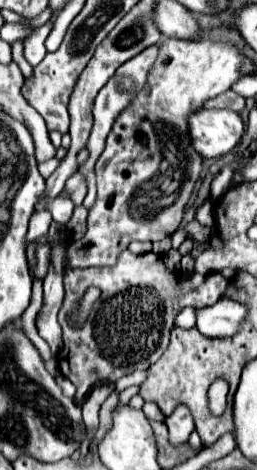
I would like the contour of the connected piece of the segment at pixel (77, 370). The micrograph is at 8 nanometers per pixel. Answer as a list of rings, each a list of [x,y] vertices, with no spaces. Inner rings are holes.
[[[128,249],[118,257],[114,267],[100,269],[64,269],[64,289],[66,297],[62,309],[58,313],[58,321],[64,331],[64,347],[66,355],[58,359],[60,373],[68,377],[76,385],[76,399],[84,399],[88,391],[98,387],[98,383],[116,383],[120,377],[130,375],[136,369],[148,369],[152,363],[160,359],[170,341],[170,331],[174,327],[176,315],[184,307],[208,307],[216,303],[228,279],[222,273],[212,273],[204,279],[204,283],[196,289],[196,295],[182,295],[180,301],[172,301],[172,297],[180,289],[180,277],[174,271],[168,271],[164,265],[164,257],[158,253],[134,255]],[[88,287],[100,289],[100,299],[94,303],[90,317],[82,327],[74,327],[68,321],[66,313],[78,307],[80,297]],[[130,287],[150,287],[150,289],[130,289]]]

